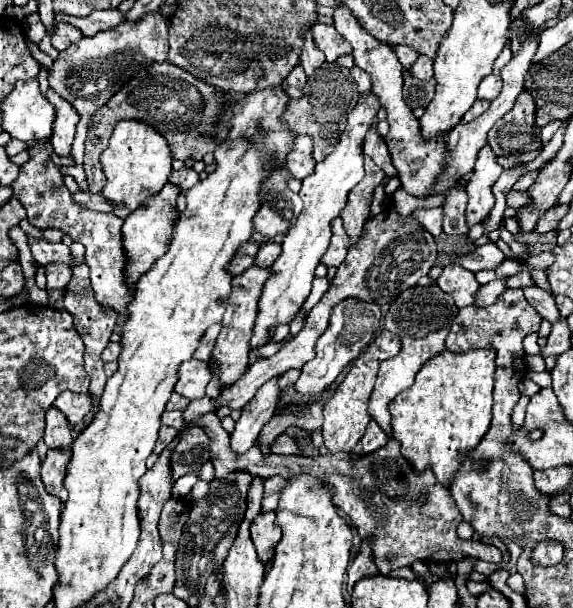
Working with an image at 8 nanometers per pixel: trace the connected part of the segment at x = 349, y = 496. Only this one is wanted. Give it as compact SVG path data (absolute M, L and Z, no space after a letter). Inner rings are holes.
M205 414L203 420L199 418L195 422L197 426L203 426L209 434L213 448L211 448L211 462L215 466L215 478L221 478L225 474L233 474L233 470L247 470L249 474L257 474L263 478L269 476L299 476L309 474L323 482L325 488L333 494L333 504L341 508L353 526L357 528L361 538L373 536L373 556L375 564L379 566L379 574L389 576L391 570L411 566L417 560L423 562L459 562L463 558L475 558L485 562L501 562L501 552L495 546L489 546L485 542L473 542L473 540L461 540L455 534L457 524L463 520L455 500L451 498L449 488L443 488L443 484L437 482L437 478L431 474L431 470L425 470L423 474L415 474L411 464L401 456L399 442L389 440L383 448L353 456L353 454L321 454L321 456L297 456L297 454L269 454L263 458L261 450L255 446L245 452L243 456L235 456L229 448L229 436L225 428L221 426L217 414ZM427 490L427 504L417 506L419 494Z

